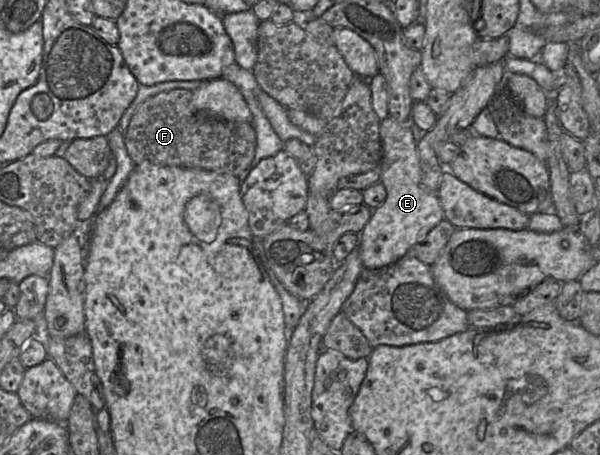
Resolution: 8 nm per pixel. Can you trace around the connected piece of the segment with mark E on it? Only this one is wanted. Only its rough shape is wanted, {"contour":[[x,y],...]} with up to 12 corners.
{"contour":[[407,121],[380,124],[380,182],[357,248],[393,264],[444,219]]}

